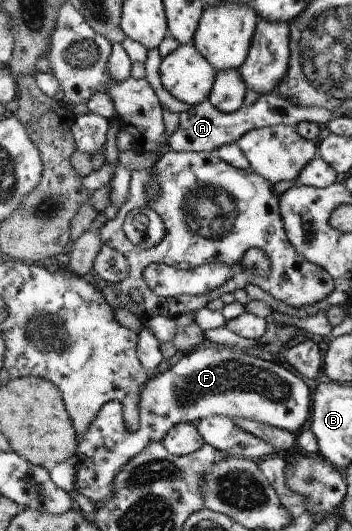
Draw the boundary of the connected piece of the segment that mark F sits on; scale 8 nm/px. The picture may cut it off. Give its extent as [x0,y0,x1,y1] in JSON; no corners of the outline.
[76,346,311,505]

